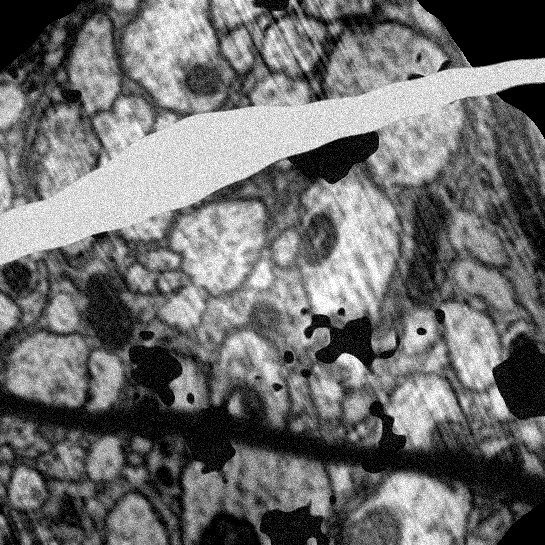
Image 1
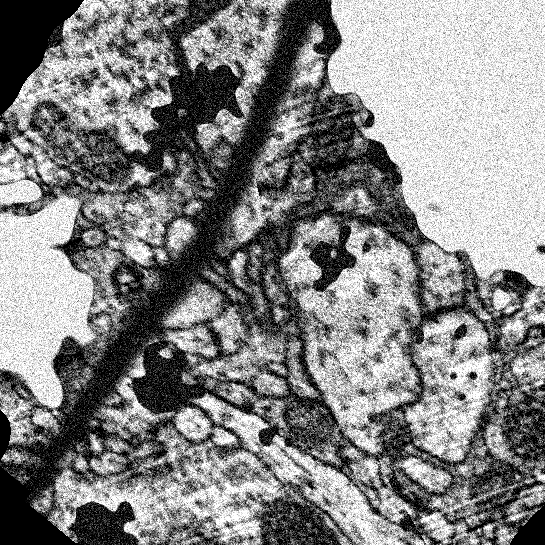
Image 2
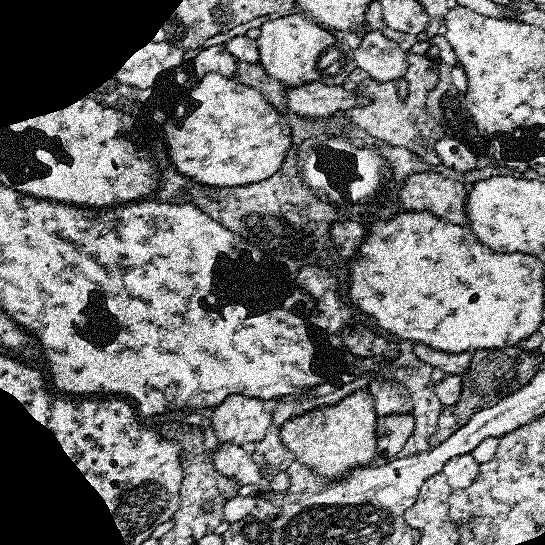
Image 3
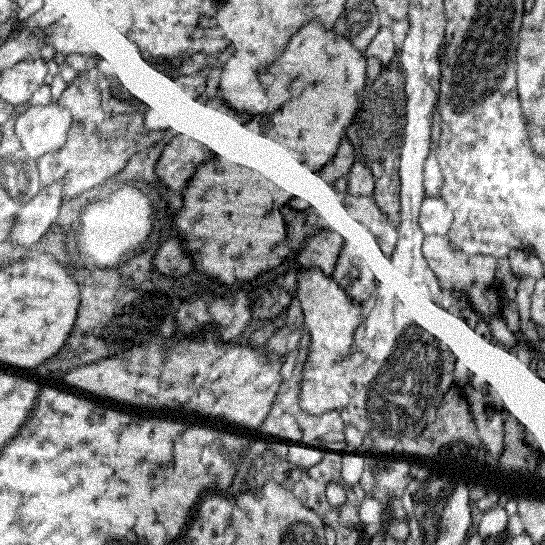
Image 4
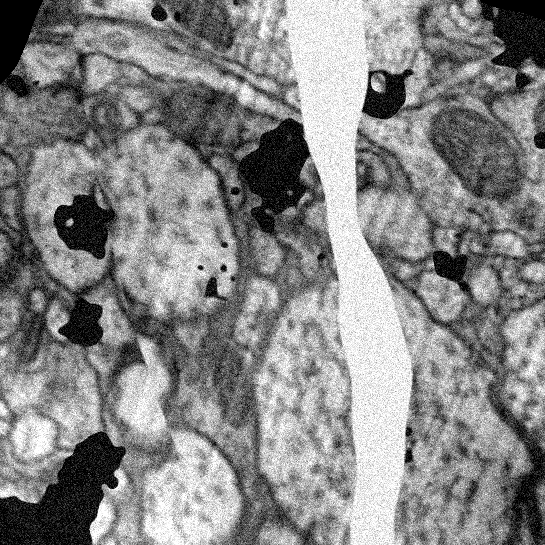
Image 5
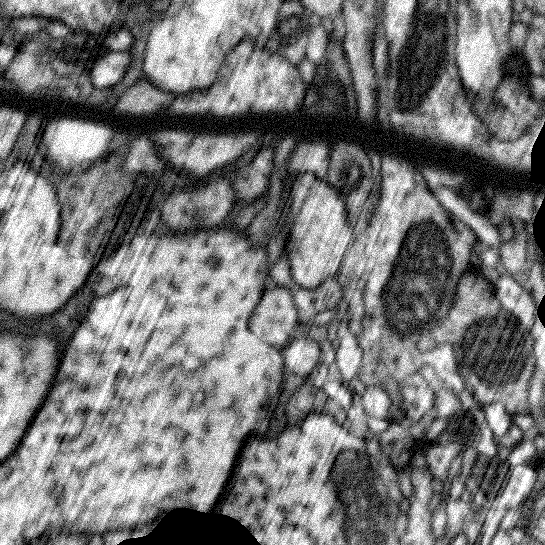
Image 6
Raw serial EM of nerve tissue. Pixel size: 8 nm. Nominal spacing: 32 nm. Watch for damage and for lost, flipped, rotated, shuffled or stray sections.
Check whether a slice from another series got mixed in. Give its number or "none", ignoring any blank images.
1

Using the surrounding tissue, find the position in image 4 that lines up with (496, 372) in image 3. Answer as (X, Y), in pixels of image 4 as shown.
(378, 124)

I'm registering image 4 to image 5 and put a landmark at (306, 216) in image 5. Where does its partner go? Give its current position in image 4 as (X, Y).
(304, 272)

